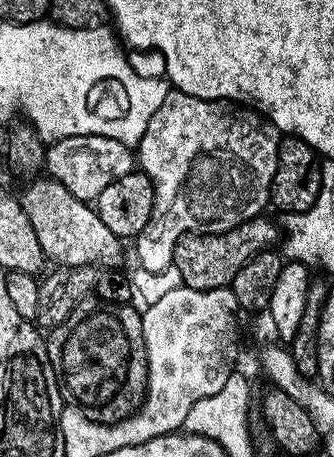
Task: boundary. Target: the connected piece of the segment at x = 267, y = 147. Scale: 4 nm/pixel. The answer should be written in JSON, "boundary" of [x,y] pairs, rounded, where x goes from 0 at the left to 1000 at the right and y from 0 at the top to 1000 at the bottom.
{"boundary":[[[503,199],[494,208],[494,225],[470,234],[458,260],[434,278],[434,295],[422,295],[410,319],[410,361],[425,376],[446,383],[458,400],[464,433],[458,435],[458,470],[446,470],[446,488],[434,488],[434,505],[422,505],[413,519],[401,521],[404,554],[416,560],[416,589],[431,589],[449,597],[494,597],[497,589],[518,580],[524,567],[524,543],[542,521],[560,510],[671,510],[722,488],[751,481],[754,475],[772,475],[790,464],[787,455],[802,455],[811,438],[811,403],[817,383],[829,374],[829,330],[841,293],[835,280],[811,265],[799,263],[784,247],[749,236],[731,234],[716,225],[689,221],[617,221],[590,217],[578,208],[554,208],[533,199]]]}

